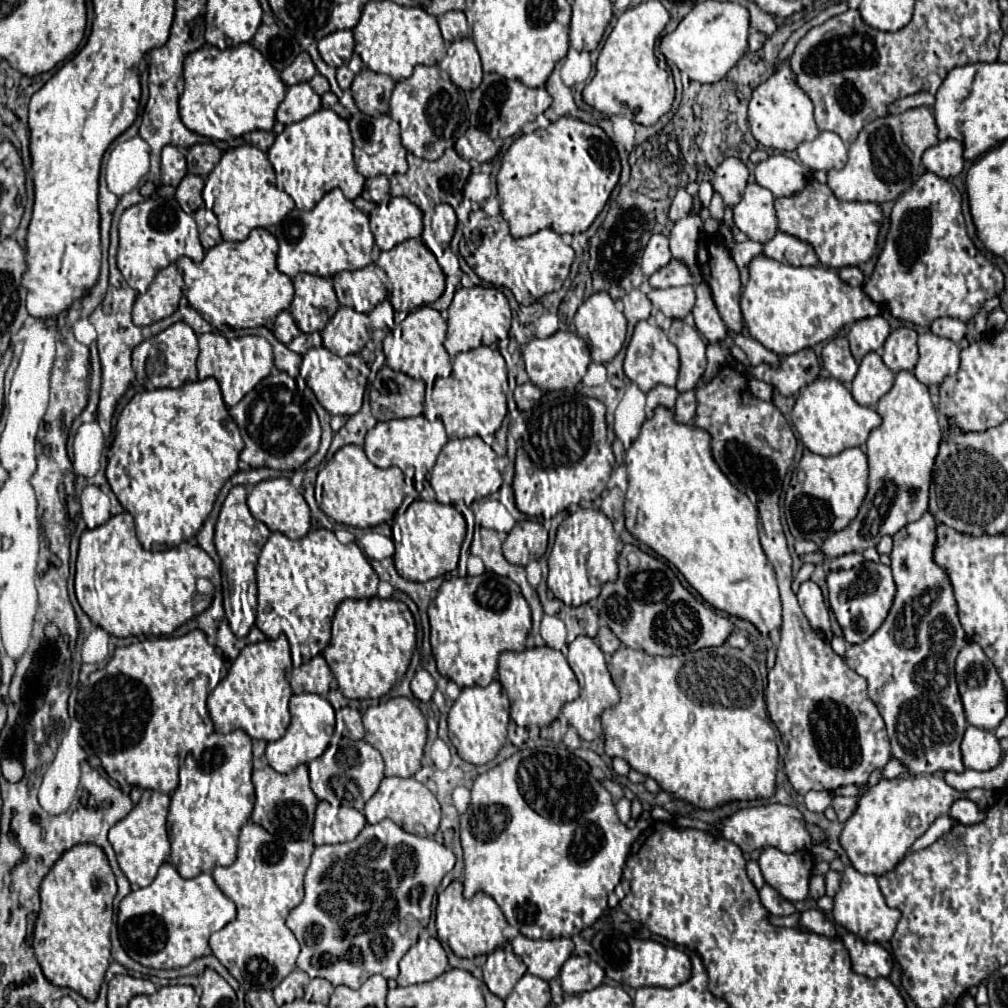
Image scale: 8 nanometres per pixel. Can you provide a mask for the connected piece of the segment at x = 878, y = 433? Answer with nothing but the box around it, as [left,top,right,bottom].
[822,371,942,559]

